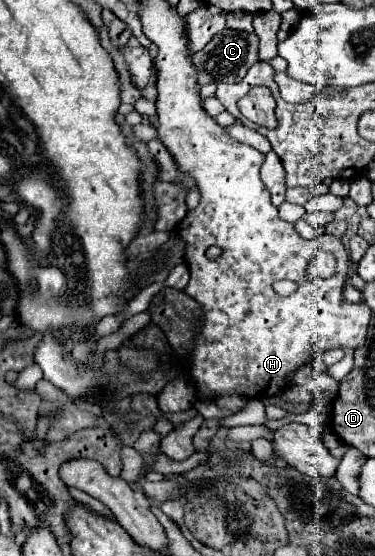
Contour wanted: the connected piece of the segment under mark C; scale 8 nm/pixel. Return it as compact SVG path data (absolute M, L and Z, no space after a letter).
M225 29L203 51L197 51L193 55L193 67L197 71L197 81L199 87L205 83L237 83L245 77L249 67L259 61L259 39L255 33L245 33L245 31L235 31L235 29Z

